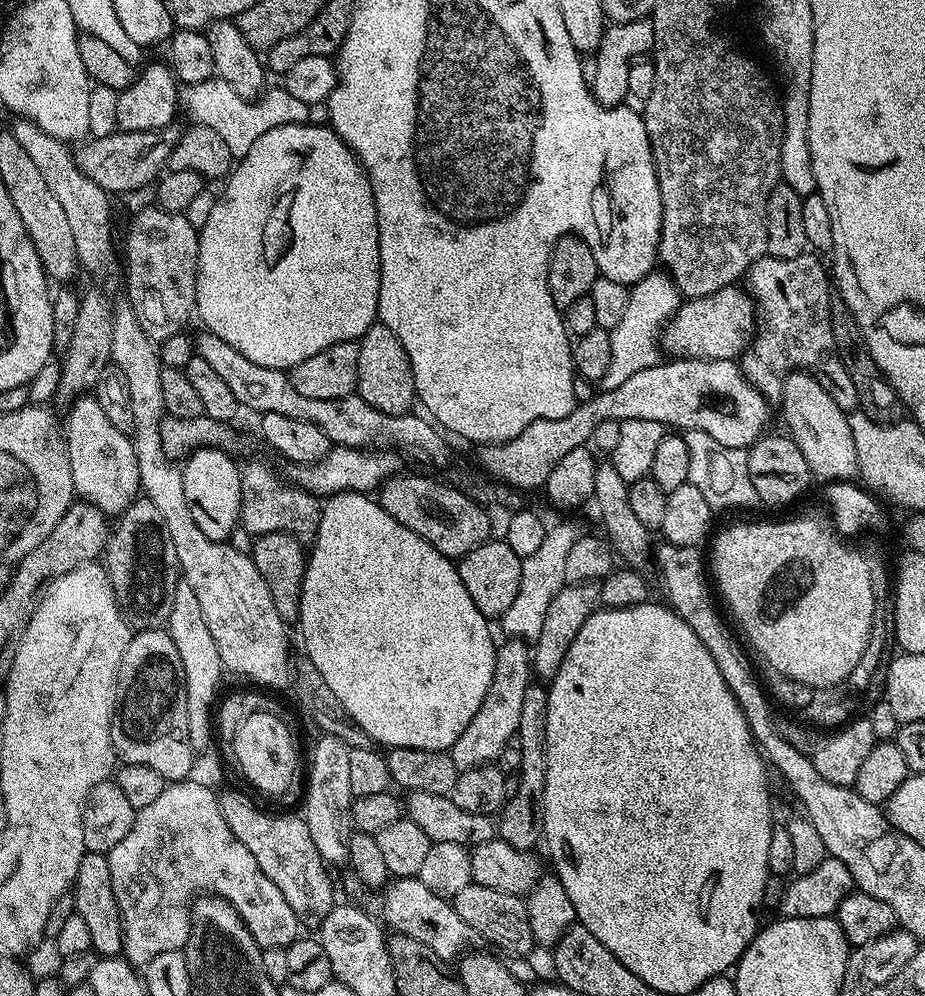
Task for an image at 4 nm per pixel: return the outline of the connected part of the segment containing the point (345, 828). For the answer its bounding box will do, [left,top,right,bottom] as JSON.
[302,735,352,865]

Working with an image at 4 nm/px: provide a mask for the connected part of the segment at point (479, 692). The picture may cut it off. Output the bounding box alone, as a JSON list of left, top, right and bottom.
[298,492,497,752]

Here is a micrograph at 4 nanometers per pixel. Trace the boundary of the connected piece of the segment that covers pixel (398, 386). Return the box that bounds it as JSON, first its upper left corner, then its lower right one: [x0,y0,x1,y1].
[356,322,417,416]

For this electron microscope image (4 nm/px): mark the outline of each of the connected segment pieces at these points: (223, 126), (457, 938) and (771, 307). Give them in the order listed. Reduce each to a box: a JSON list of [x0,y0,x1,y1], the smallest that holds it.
[[181,76,312,160],[378,876,477,962],[744,254,858,413]]

